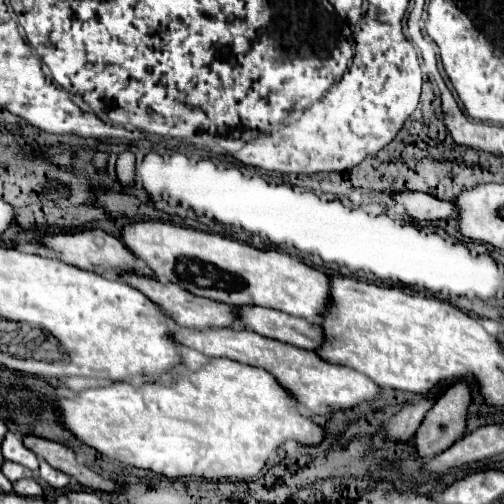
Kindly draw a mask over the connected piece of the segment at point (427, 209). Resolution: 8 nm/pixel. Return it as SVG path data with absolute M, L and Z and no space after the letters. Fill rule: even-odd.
M400 192L394 196L394 200L402 202L406 206L406 212L416 220L448 220L456 218L456 214L460 212L454 202L440 200L424 192Z

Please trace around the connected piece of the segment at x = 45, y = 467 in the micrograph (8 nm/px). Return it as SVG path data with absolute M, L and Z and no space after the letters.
M40 458L40 478L42 480L46 480L50 486L54 486L54 488L64 488L64 486L68 486L70 482L72 482L72 476L68 476L68 474L64 474L64 472L60 472L60 470L56 470L56 468L52 468L46 460L42 460Z

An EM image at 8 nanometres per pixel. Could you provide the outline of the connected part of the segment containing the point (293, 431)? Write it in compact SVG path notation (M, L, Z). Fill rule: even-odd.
M216 358L198 372L178 378L174 386L160 384L112 384L104 388L90 388L76 398L58 400L64 426L84 444L98 450L102 456L118 460L128 466L152 470L168 478L204 476L208 480L238 478L248 480L266 466L268 456L284 442L294 440L300 446L318 446L326 440L328 430L312 422L298 410L298 400L286 390L268 370L246 366L240 362Z

